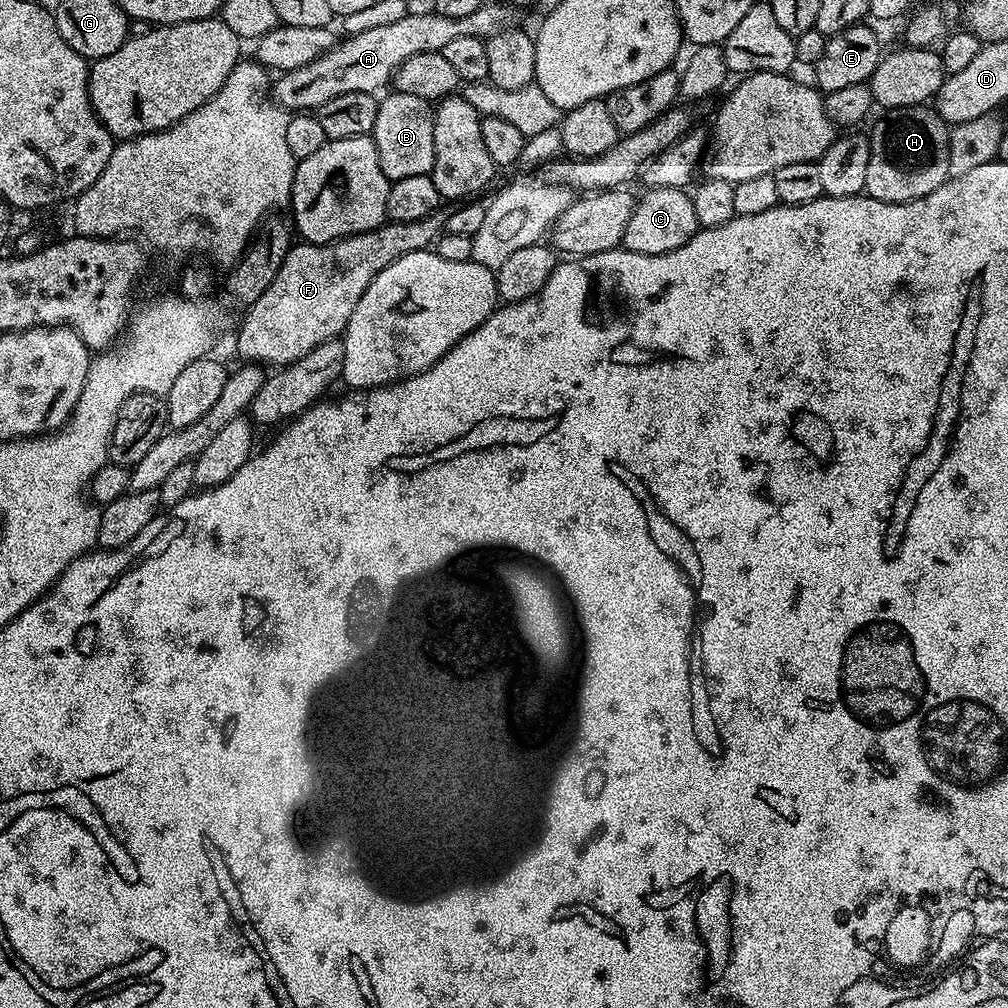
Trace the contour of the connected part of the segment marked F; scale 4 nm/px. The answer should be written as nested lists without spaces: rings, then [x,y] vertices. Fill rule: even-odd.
[[[437,210],[418,222],[385,222],[379,228],[347,236],[333,244],[293,243],[266,294],[243,313],[236,352],[241,361],[261,366],[283,366],[310,354],[314,346],[337,339],[348,324],[366,286],[402,254],[423,252],[445,231],[446,216]]]

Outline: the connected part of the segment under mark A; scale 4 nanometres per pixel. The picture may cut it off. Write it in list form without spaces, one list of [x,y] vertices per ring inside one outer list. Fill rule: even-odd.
[[[484,2],[478,10],[474,10],[474,14],[466,18],[446,18],[431,12],[408,15],[391,26],[362,30],[362,34],[341,39],[326,54],[314,58],[314,62],[306,62],[306,66],[298,66],[298,70],[277,75],[270,88],[271,99],[289,113],[308,114],[330,102],[330,98],[338,98],[338,94],[379,93],[379,88],[391,81],[392,75],[400,69],[402,62],[406,62],[406,58],[414,58],[414,54],[440,52],[442,46],[448,45],[453,38],[487,38],[511,29],[513,9],[509,8],[504,4]]]

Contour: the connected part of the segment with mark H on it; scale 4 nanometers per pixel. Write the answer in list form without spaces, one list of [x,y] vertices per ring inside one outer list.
[[[915,104],[912,108],[893,108],[870,131],[870,166],[866,169],[864,192],[887,204],[908,204],[922,198],[949,179],[949,125],[935,107]]]

